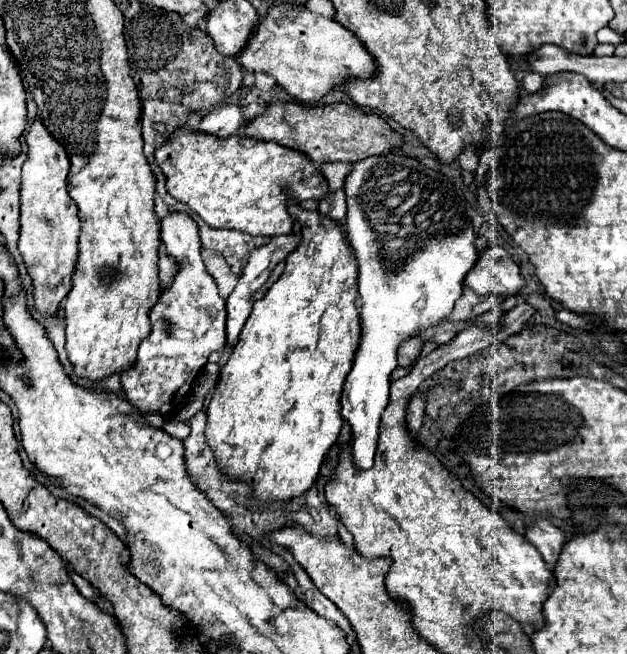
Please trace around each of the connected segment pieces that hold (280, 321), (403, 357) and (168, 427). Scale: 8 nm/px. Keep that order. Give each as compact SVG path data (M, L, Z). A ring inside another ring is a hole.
M294 198L288 200L288 214L300 222L302 240L286 256L282 276L270 286L264 298L254 302L240 340L220 372L206 424L206 438L220 468L230 478L252 482L256 498L262 500L298 498L314 484L322 460L342 430L340 392L360 336L360 316L356 310L358 260L346 234L334 220L322 216L318 210L304 210Z
M410 338L406 344L402 344L402 348L398 348L398 364L400 364L400 366L412 364L412 362L418 358L418 354L420 354L422 344L424 344L424 342L418 340L418 338Z
M164 422L162 430L168 432L170 436L178 438L178 440L184 440L184 438L190 434L190 428L188 428L186 422Z

